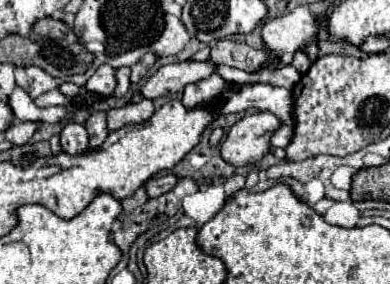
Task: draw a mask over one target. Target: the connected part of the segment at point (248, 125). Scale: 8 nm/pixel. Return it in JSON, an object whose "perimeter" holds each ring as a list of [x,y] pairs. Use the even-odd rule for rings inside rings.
{"perimeter":[[[272,113],[246,115],[222,141],[222,159],[234,167],[260,161],[270,151],[270,137],[282,123]]]}

